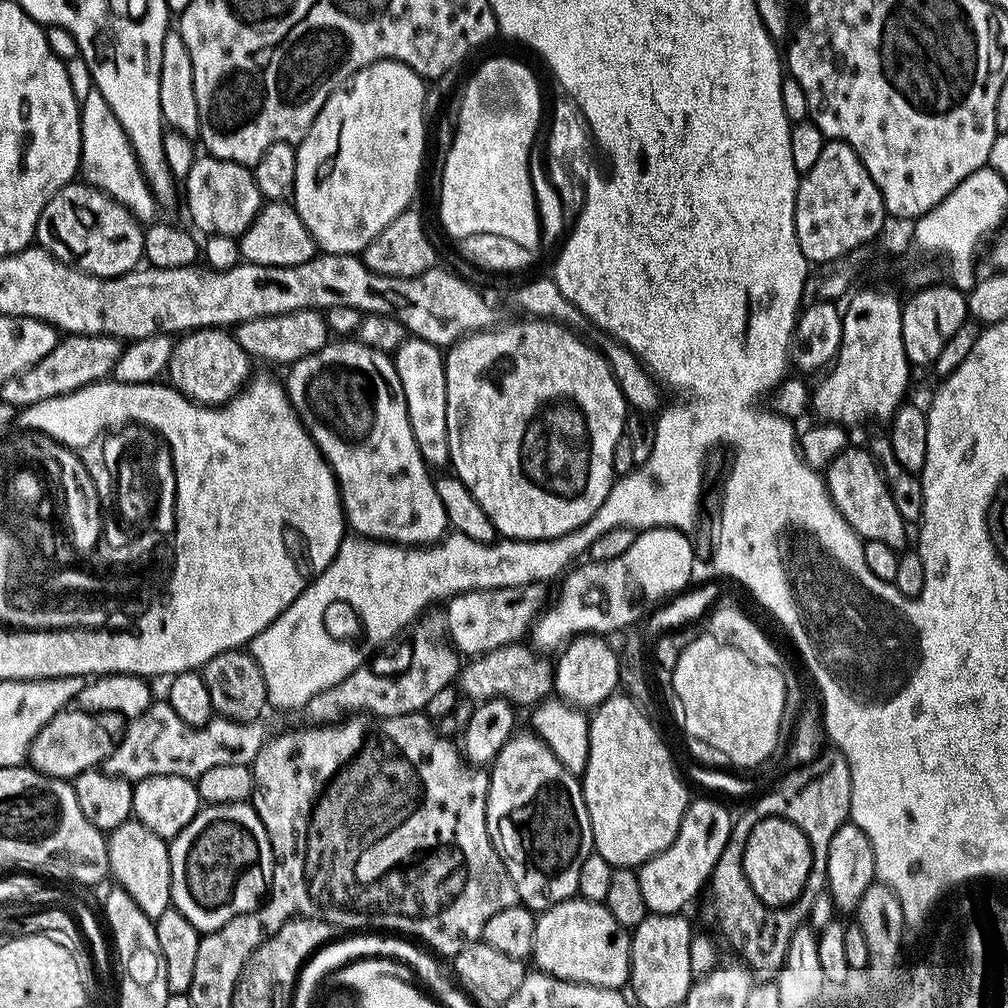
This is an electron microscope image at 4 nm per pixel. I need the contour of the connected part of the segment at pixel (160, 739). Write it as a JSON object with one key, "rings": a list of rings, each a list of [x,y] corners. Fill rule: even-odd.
{"rings":[[[157,699],[138,718],[128,721],[128,728],[116,742],[116,749],[108,755],[104,761],[103,771],[111,776],[120,776],[123,780],[135,782],[145,780],[151,776],[177,776],[195,782],[199,776],[206,774],[206,770],[211,770],[214,766],[234,766],[235,764],[251,765],[260,753],[266,733],[264,733],[263,723],[260,720],[225,720],[223,718],[213,718],[206,722],[201,728],[192,728],[168,705],[167,699]]]}

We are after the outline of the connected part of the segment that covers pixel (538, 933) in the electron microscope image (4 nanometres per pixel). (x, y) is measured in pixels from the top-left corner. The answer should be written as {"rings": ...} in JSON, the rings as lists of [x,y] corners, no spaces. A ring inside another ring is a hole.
{"rings":[[[573,898],[555,904],[552,908],[545,908],[536,916],[531,959],[536,960],[535,967],[539,971],[559,980],[569,980],[575,984],[593,984],[599,988],[623,989],[628,984],[629,939],[629,933],[618,922],[614,922],[614,914],[610,914],[604,903],[595,904],[589,900]]]}

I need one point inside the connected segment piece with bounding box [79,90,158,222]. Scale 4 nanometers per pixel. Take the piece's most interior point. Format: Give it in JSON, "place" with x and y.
{"place":[107,161]}

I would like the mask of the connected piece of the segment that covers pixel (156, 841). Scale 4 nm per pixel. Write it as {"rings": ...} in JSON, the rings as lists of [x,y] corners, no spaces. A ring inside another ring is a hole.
{"rings":[[[129,818],[125,824],[107,833],[108,871],[111,879],[138,902],[138,906],[155,922],[172,903],[172,871],[170,870],[169,841],[154,830],[142,826],[139,820]]]}

